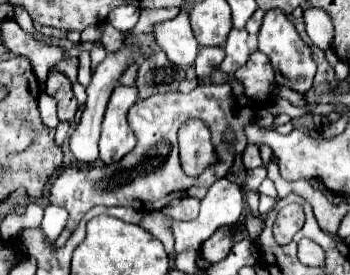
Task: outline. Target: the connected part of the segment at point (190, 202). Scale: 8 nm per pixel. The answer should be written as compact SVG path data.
M185 196L185 198L173 200L167 208L163 208L163 212L175 220L195 220L199 214L199 200Z

